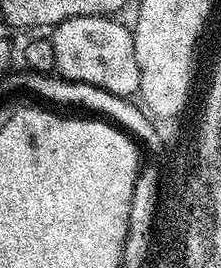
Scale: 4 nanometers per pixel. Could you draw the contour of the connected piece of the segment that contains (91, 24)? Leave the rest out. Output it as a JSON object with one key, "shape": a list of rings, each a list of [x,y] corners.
{"shape":[[[113,16],[67,18],[52,29],[51,39],[55,46],[55,72],[62,80],[87,83],[126,98],[132,97],[138,91],[139,65],[128,23],[120,24]]]}

